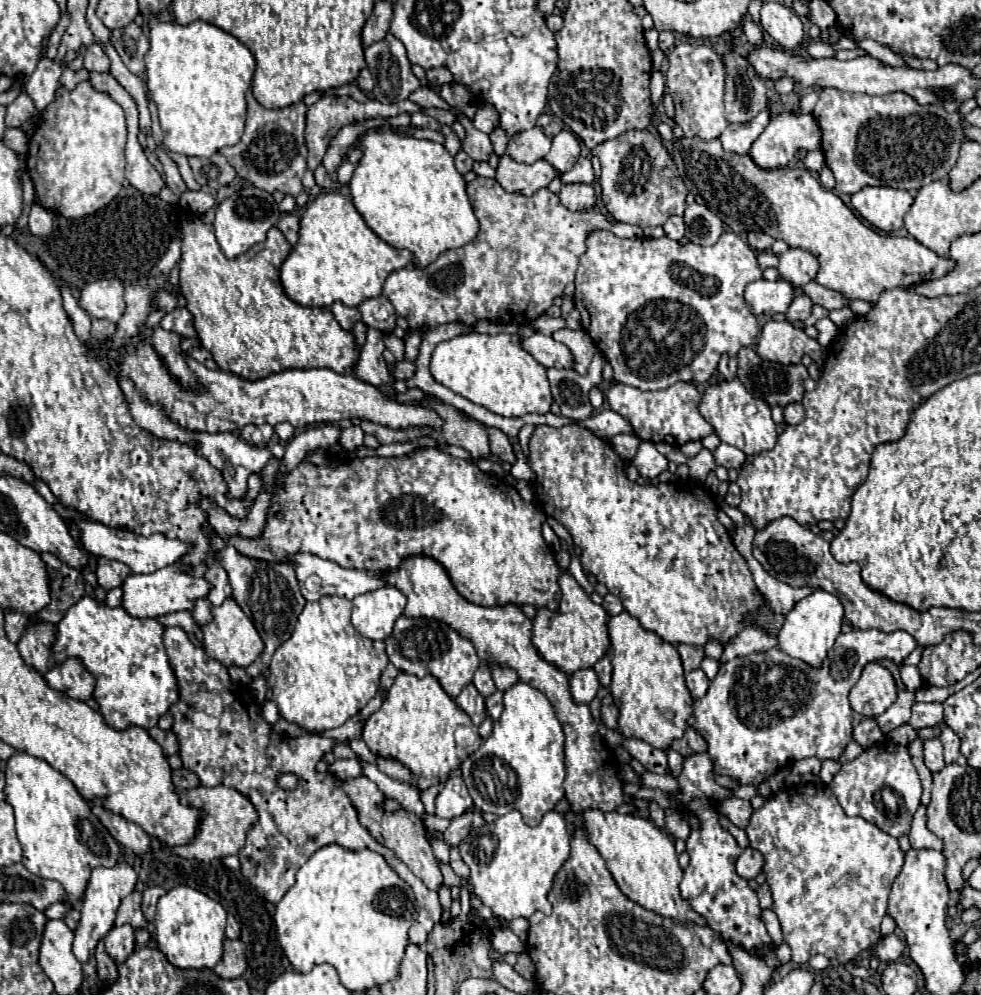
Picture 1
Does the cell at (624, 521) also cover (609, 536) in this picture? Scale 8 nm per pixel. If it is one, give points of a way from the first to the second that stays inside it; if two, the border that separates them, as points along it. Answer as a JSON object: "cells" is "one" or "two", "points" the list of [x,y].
{"cells":"one","points":[[618,526]]}

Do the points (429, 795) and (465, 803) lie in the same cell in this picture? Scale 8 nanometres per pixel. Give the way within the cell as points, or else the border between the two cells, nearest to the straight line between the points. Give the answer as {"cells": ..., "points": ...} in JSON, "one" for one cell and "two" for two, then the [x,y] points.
{"cells":"two","points":[[435,815],[435,797],[437,797],[437,795],[439,795],[439,793],[443,791],[445,783],[447,783],[447,781],[451,777],[462,777]]}

